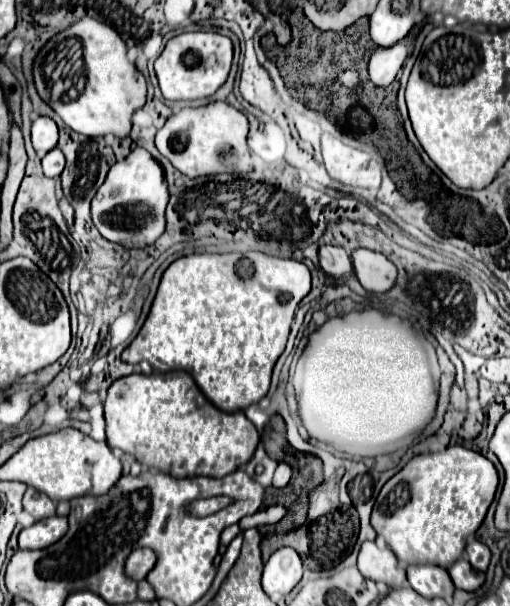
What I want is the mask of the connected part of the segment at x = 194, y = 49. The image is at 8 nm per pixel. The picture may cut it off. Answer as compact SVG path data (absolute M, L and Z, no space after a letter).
M181 32L173 36L155 60L159 88L167 100L197 100L215 94L227 80L233 60L233 46L227 36L215 32Z

